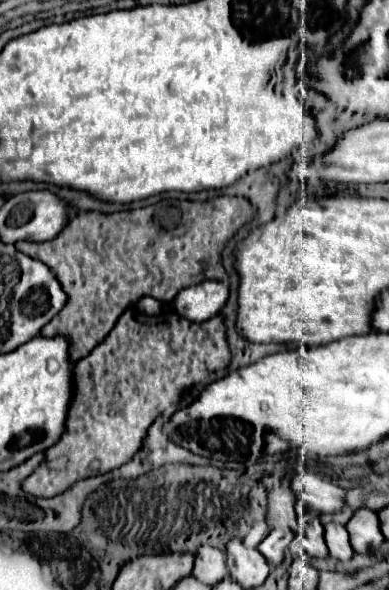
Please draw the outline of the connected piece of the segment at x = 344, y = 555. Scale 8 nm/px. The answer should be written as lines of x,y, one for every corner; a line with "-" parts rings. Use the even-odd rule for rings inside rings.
329,523
325,525
325,541
329,547
329,555
337,561
349,561
353,557
353,549
349,545
349,535
343,525

